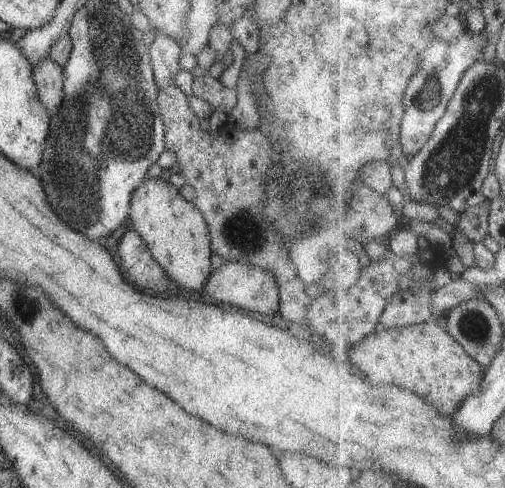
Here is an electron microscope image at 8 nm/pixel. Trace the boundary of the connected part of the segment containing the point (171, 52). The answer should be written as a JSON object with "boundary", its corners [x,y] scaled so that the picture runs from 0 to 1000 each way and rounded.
{"boundary":[[[297,55],[307,76],[299,90],[293,90],[293,117],[297,119],[297,133],[301,154],[309,178],[331,178],[331,174],[345,174],[339,166],[343,154],[356,143],[354,125],[358,111],[356,90],[339,80],[339,72],[327,72],[319,64],[311,64],[307,55]]]}

